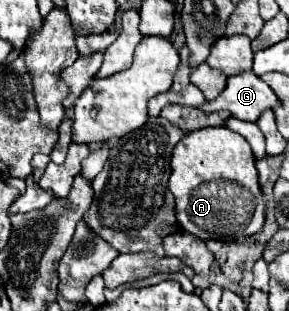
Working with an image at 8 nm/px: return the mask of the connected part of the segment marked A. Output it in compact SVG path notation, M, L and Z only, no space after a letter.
M224 126L186 134L172 154L170 190L176 198L180 226L200 240L244 240L264 226L264 198L254 154L244 136Z

